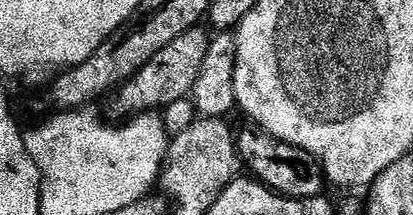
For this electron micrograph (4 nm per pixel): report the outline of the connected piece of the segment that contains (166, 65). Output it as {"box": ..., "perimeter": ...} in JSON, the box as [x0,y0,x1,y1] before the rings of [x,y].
{"box":[109,26,211,122],"perimeter":[[[198,26],[179,34],[175,42],[163,46],[163,50],[159,50],[159,54],[155,54],[155,58],[151,58],[151,62],[147,62],[147,66],[143,66],[136,76],[120,85],[109,104],[109,112],[113,115],[110,117],[114,121],[124,122],[142,112],[163,110],[171,102],[189,96],[199,78],[211,39],[210,33],[205,33],[203,29]]]}

